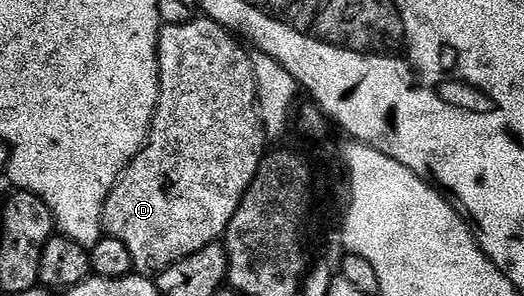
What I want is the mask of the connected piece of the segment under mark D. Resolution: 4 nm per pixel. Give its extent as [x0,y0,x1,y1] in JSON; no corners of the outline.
[103,16,265,276]

